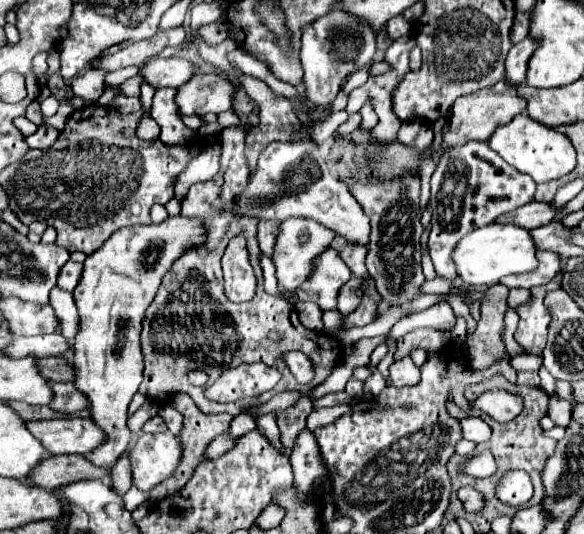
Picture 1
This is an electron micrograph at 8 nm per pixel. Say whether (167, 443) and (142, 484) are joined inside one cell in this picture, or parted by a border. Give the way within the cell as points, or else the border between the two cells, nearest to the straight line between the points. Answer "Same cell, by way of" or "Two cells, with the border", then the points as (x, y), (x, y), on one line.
Same cell, by way of (159, 464)

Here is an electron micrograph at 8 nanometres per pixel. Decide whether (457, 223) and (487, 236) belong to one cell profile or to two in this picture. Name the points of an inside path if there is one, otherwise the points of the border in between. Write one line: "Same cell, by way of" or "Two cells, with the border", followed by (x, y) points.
Two cells, with the border (458, 275), (451, 258), (455, 246), (467, 234), (474, 232), (477, 228), (482, 228), (487, 224), (495, 222)

